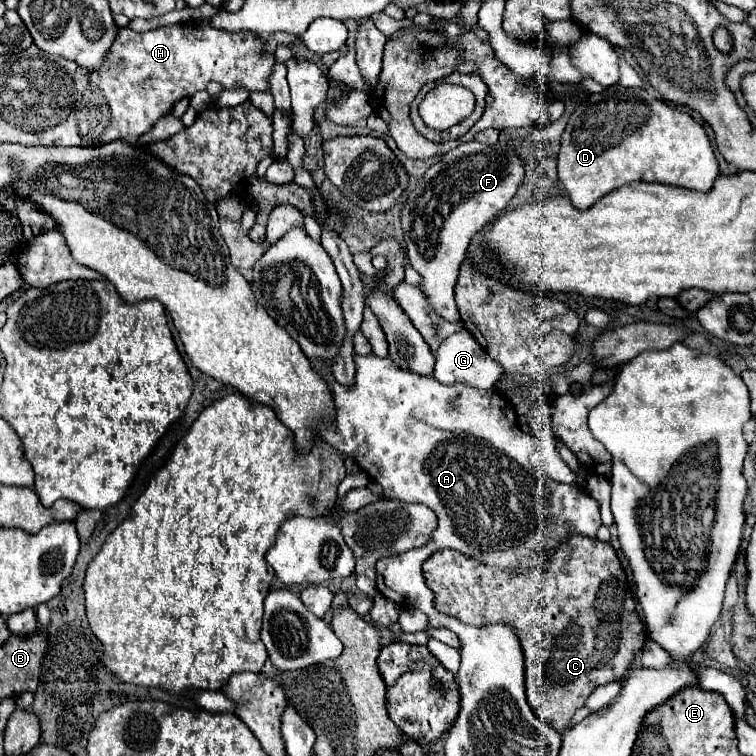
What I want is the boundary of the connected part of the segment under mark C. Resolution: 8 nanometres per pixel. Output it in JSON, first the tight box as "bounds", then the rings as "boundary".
{"bounds":[424,535,646,733],"boundary":[[[570,535],[554,553],[546,569],[530,569],[524,573],[508,573],[480,565],[454,549],[434,553],[424,563],[426,585],[434,589],[434,605],[438,611],[452,615],[470,625],[492,625],[498,621],[516,627],[526,665],[526,695],[532,711],[558,733],[564,733],[588,695],[604,683],[620,681],[634,655],[644,647],[646,629],[636,613],[634,597],[628,589],[626,573],[616,557],[616,551],[598,539]]]}

